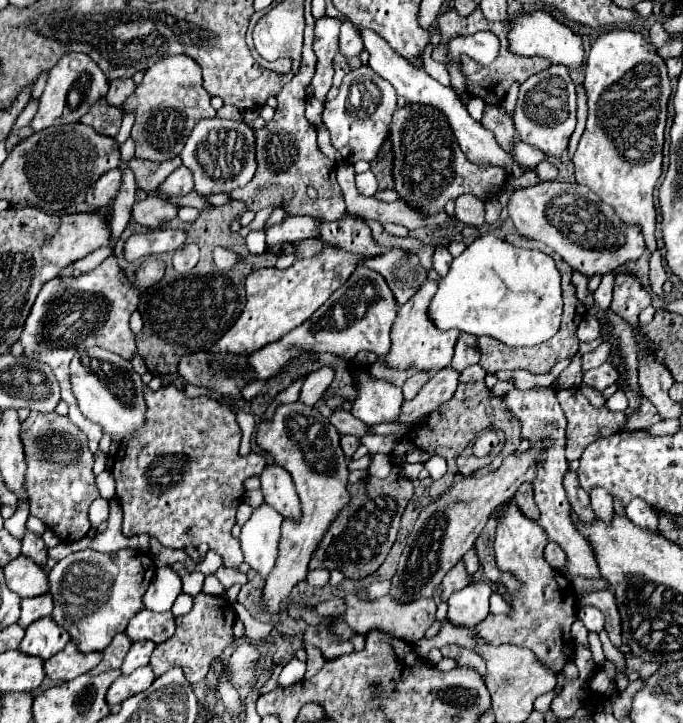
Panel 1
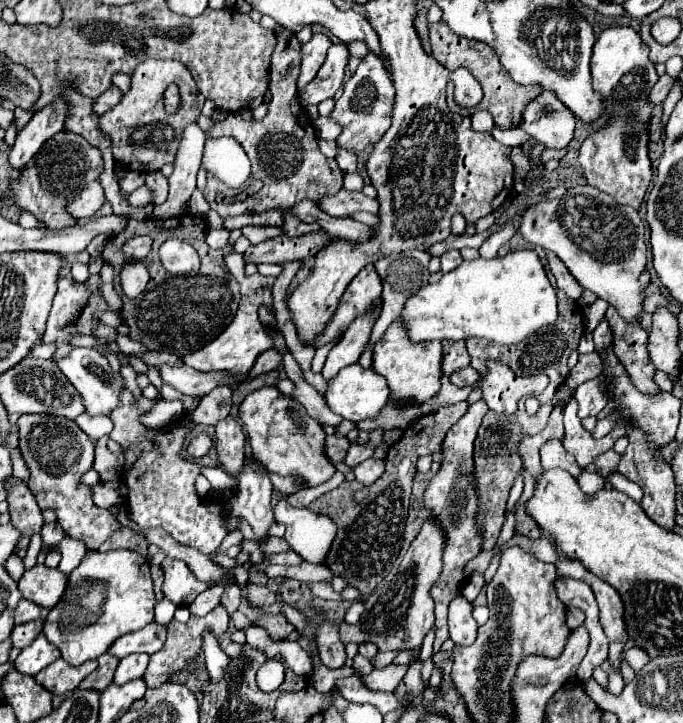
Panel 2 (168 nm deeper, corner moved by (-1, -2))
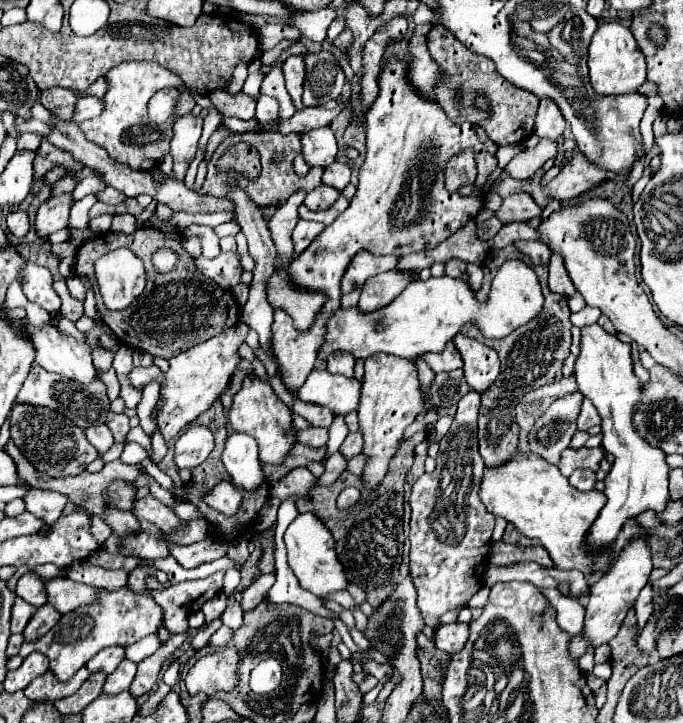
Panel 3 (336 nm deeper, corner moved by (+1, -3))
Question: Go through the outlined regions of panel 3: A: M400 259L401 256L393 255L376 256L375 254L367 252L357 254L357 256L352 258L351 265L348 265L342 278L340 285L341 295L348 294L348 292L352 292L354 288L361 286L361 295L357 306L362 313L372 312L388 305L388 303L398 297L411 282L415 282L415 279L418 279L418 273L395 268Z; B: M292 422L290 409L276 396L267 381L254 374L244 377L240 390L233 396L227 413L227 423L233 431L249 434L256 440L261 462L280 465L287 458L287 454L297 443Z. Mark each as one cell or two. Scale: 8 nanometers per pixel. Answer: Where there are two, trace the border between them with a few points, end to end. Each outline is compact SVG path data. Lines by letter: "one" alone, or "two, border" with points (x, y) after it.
A: two, border (394, 267), (372, 275), (362, 287)
B: one

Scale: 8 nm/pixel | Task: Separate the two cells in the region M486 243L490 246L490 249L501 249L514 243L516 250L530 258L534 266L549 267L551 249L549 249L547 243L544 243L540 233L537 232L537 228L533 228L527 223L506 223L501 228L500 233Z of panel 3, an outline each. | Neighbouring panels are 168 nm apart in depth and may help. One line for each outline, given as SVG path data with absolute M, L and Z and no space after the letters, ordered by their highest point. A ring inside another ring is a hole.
M513 222L512 224L506 223L503 228L501 228L500 233L491 238L486 243L490 246L490 249L501 249L516 242L516 240L527 240L527 241L537 241L544 243L540 233L537 232L537 228L529 226L527 223Z
M516 240L513 243L516 250L530 258L534 266L543 265L549 267L551 249L549 249L547 243L527 240Z

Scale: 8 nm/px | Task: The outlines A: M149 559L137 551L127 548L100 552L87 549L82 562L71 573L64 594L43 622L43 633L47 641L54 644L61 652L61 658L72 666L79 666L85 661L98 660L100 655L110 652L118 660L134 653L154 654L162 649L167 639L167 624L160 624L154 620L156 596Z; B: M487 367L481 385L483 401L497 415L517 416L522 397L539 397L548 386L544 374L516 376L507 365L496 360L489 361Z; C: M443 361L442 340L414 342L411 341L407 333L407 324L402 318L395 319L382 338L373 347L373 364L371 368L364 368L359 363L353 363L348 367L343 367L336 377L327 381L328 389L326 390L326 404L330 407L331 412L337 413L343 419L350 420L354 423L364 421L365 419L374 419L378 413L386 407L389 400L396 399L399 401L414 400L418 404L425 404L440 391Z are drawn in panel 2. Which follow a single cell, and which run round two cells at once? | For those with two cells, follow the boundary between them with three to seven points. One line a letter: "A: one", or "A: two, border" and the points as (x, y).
A: two, border (153, 620), (138, 630), (120, 636), (107, 649), (108, 651)
B: one
C: two, border (371, 367), (385, 379), (389, 388), (390, 399)

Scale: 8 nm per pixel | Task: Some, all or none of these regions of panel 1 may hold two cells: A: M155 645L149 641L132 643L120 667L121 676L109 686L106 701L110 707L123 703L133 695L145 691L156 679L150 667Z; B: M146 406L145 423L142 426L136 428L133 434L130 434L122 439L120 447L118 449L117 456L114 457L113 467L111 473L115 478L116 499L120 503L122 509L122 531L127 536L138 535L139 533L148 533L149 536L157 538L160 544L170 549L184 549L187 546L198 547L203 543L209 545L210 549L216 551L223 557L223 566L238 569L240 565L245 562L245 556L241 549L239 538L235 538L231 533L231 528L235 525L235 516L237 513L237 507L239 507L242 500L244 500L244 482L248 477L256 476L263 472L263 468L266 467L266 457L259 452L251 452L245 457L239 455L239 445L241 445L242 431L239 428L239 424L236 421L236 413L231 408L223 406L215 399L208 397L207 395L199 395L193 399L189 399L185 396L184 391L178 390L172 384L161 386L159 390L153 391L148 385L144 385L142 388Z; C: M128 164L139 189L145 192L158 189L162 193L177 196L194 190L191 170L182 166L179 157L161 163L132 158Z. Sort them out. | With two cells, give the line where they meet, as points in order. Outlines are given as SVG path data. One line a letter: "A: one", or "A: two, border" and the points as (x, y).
A: two, border (149, 665), (139, 666), (128, 674), (121, 674)
B: one
C: two, border (181, 166), (179, 165), (158, 188)

